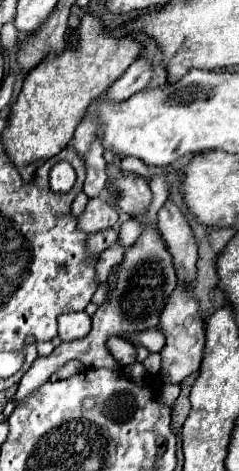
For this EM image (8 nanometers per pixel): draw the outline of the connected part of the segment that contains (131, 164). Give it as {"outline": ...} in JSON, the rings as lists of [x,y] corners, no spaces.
{"outline":[[[126,157],[126,159],[122,159],[122,163],[120,163],[120,171],[122,173],[136,173],[136,175],[140,175],[140,177],[144,177],[144,179],[148,179],[148,171],[146,171],[146,165],[142,163],[142,161],[138,161],[138,159],[134,159],[134,157]]]}

